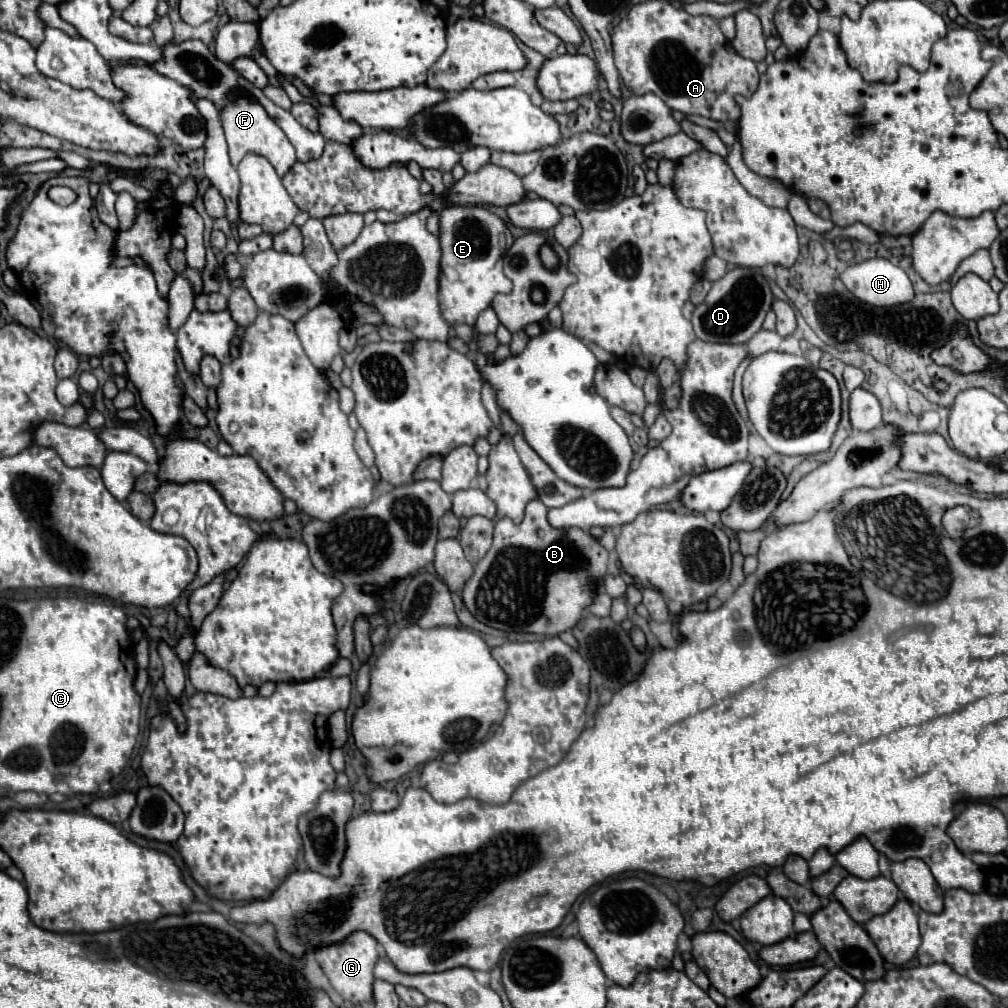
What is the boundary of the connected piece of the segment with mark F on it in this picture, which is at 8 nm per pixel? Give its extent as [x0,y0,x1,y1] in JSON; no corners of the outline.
[220,90,296,176]

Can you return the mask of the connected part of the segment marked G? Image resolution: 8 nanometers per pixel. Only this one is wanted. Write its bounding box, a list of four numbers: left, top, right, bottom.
[314,932,378,1004]

